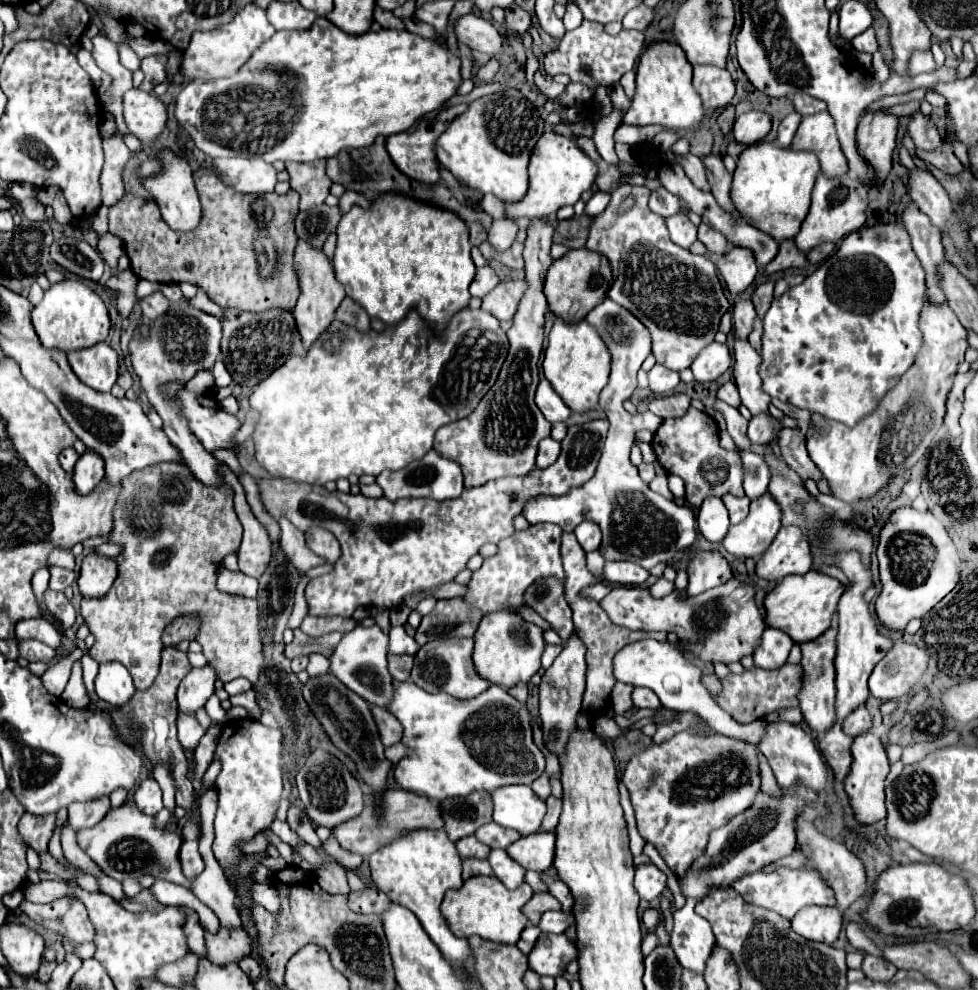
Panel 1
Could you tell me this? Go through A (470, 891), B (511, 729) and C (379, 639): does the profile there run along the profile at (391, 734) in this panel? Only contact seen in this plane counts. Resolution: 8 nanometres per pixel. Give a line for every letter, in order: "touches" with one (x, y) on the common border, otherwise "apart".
A: apart
B: touches (399, 723)
C: touches (379, 705)

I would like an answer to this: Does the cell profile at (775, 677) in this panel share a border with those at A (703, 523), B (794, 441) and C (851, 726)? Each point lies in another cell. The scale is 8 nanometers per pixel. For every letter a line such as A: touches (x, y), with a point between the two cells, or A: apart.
A: apart
B: apart
C: apart

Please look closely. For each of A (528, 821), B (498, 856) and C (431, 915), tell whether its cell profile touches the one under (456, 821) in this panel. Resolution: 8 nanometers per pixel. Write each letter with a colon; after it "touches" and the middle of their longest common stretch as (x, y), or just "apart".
A: touches (492, 806)
B: apart
C: touches (448, 836)

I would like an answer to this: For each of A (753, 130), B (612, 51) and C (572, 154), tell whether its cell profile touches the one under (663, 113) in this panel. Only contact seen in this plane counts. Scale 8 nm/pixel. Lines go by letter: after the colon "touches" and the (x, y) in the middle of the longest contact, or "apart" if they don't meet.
A: apart
B: touches (638, 58)
C: apart

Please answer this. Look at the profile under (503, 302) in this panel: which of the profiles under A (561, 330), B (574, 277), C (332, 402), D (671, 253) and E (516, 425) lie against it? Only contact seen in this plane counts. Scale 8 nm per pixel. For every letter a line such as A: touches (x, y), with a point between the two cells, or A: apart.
A: apart
B: apart
C: touches (491, 313)
D: apart
E: touches (521, 297)

